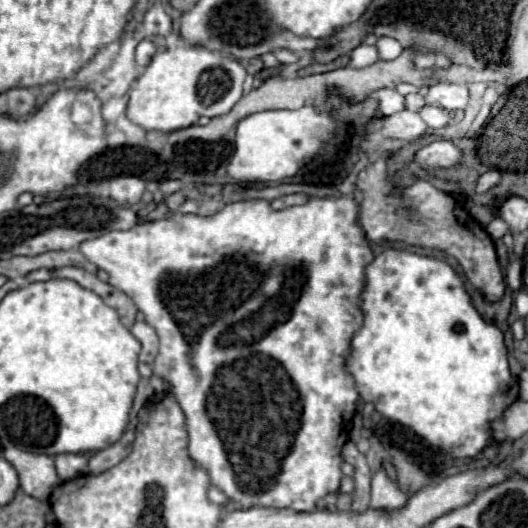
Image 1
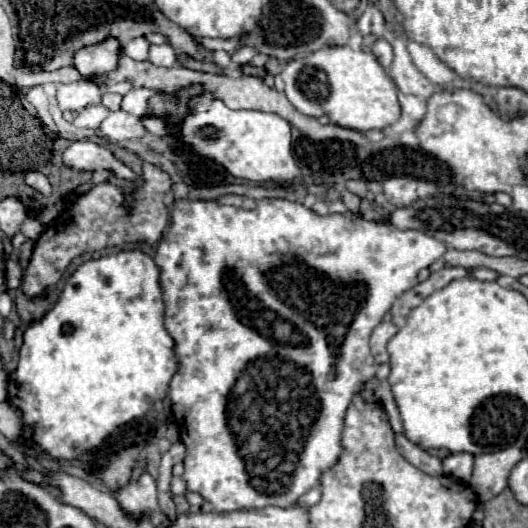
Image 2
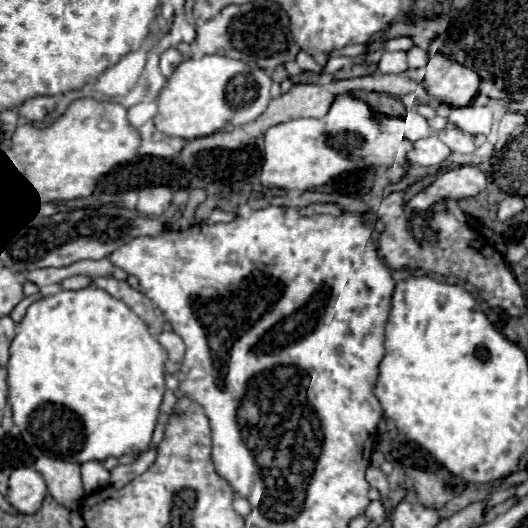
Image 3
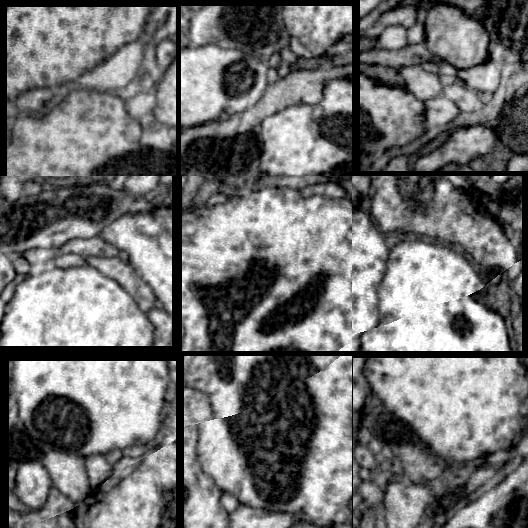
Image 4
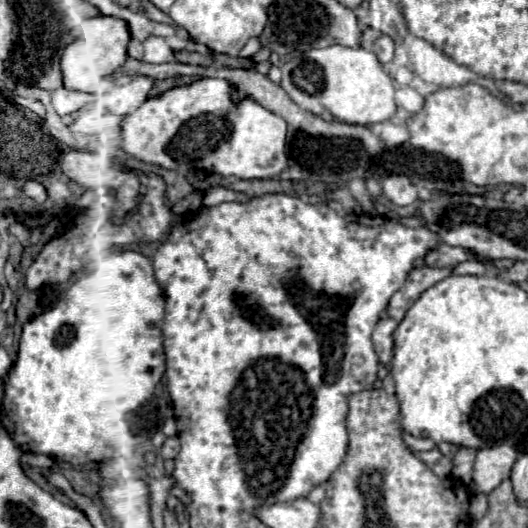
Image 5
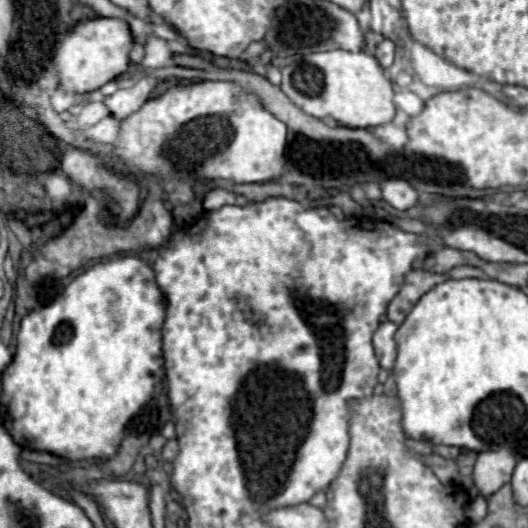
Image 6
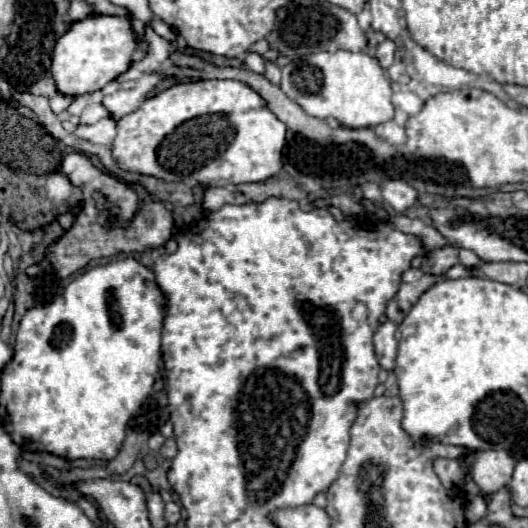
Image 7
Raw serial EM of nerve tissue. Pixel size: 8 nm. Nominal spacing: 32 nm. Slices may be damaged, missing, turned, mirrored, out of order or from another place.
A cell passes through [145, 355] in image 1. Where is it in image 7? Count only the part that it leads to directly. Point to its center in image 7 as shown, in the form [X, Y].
[385, 340]

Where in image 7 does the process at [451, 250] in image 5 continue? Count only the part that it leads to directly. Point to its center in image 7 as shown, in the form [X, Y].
[440, 262]

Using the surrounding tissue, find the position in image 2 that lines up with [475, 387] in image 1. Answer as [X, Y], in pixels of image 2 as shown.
[52, 387]

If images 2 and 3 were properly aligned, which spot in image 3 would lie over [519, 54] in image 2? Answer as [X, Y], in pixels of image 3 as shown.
[33, 64]

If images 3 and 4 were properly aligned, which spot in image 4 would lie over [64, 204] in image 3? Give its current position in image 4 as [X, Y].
[52, 182]

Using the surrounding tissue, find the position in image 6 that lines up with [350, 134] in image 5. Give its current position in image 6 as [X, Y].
[351, 138]

